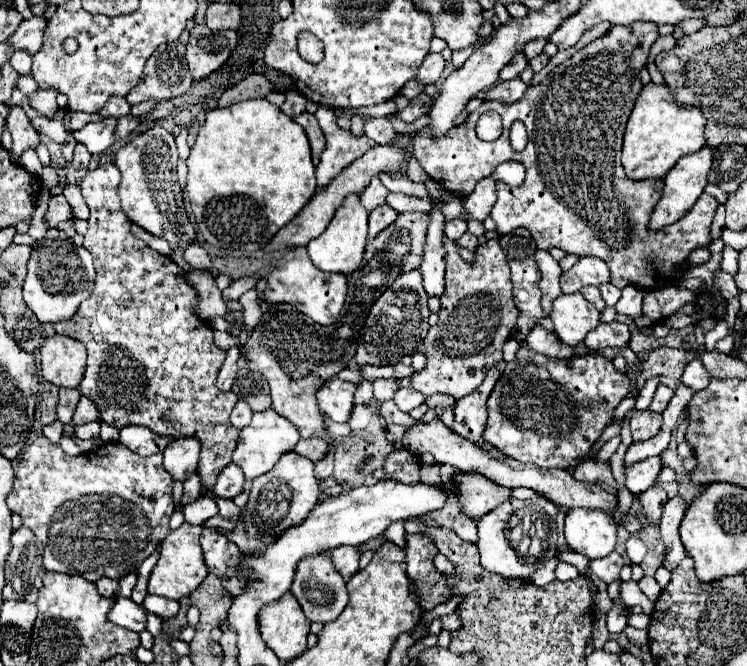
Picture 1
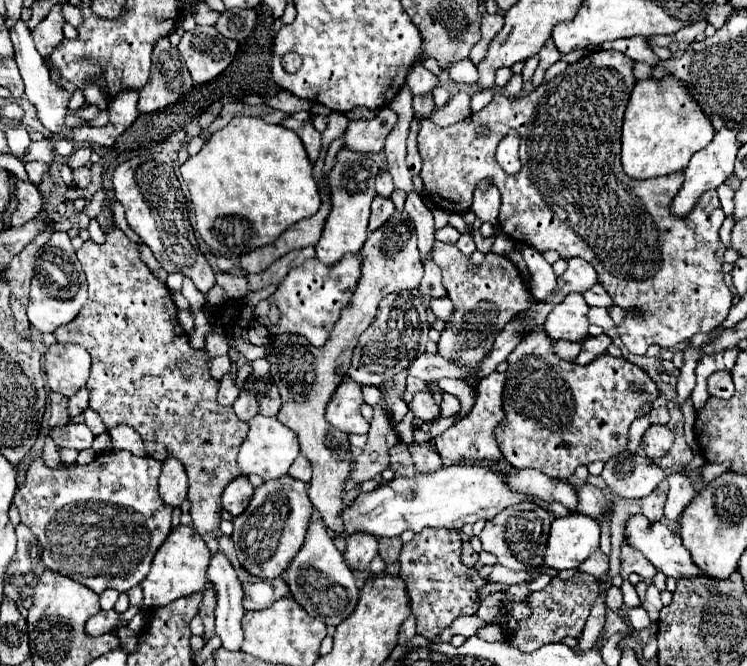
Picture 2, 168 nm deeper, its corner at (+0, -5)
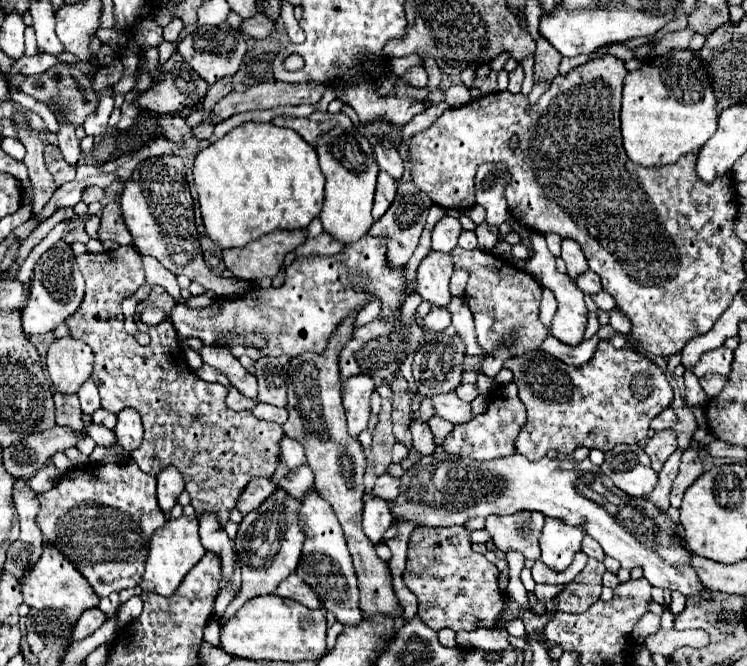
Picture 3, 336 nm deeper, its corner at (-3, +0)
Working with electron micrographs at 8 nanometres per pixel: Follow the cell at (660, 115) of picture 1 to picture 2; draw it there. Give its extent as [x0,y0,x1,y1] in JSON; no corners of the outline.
[622,77,714,179]

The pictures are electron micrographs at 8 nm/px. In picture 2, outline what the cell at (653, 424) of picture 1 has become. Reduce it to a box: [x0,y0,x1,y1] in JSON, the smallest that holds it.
[642,425,674,459]

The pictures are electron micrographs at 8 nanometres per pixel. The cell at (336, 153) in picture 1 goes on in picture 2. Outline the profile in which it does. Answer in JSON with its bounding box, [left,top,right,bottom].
[344,107,398,153]

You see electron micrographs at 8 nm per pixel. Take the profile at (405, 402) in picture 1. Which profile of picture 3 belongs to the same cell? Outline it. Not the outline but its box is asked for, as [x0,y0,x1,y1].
[431,394,473,424]

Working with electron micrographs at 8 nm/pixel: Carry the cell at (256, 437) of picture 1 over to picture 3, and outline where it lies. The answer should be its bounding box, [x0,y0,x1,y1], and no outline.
[281,436,307,468]

